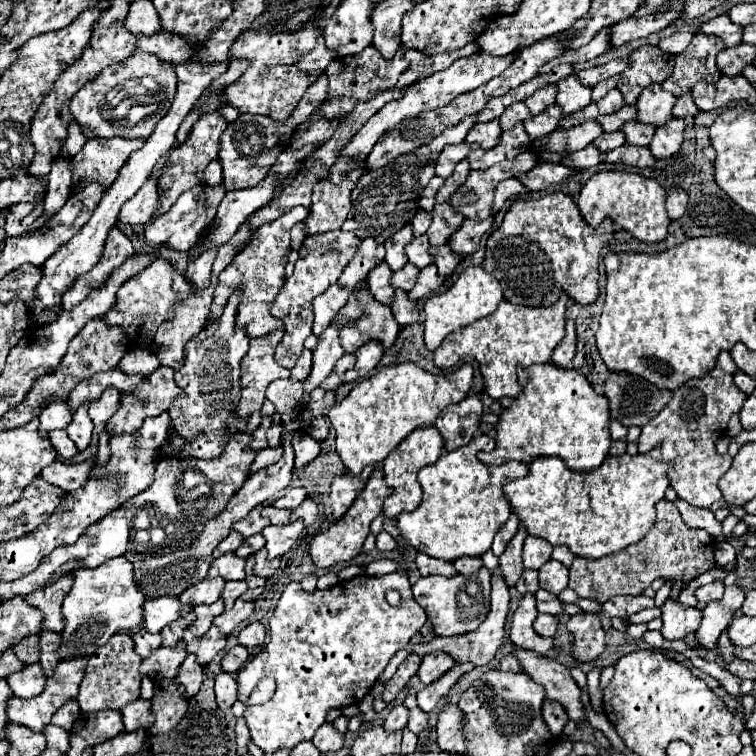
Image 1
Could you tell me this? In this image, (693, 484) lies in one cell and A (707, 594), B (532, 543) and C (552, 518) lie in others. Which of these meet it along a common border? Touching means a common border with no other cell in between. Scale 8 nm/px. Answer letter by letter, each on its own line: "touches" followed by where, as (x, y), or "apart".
A: apart
B: apart
C: touches (663, 459)

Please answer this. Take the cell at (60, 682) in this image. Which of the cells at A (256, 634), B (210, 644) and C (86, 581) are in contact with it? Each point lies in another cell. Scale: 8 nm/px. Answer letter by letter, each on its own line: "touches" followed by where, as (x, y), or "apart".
A: apart
B: apart
C: touches (74, 658)

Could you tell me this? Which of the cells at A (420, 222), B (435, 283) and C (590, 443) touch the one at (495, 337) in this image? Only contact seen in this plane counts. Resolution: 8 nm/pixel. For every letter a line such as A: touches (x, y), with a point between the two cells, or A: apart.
A: apart
B: apart
C: touches (526, 367)

